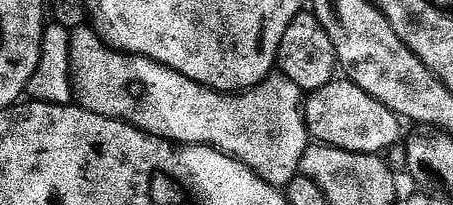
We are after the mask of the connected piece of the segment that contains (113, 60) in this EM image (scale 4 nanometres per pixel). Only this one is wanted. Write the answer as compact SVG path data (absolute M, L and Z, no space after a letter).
M87 25L70 32L70 79L73 98L77 106L85 111L103 115L109 119L119 119L139 127L147 135L168 139L172 143L193 145L195 147L214 147L239 159L245 167L252 170L272 187L284 189L292 177L299 175L298 166L312 140L306 127L304 93L288 77L272 73L262 83L241 93L213 91L211 87L201 87L196 81L168 69L164 65L145 59L143 55L127 55L115 51Z

